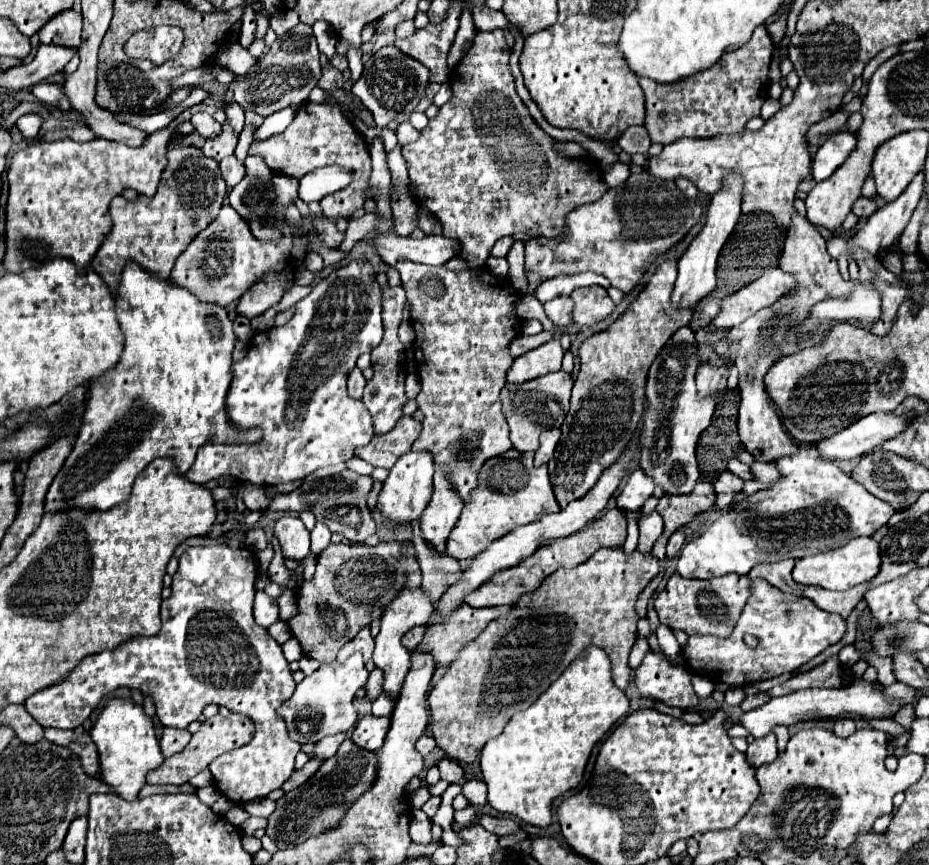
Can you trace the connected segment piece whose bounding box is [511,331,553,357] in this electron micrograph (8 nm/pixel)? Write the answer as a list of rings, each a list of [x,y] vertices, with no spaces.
[[[543,331],[543,333],[533,335],[533,337],[519,335],[519,337],[515,337],[515,341],[513,341],[513,345],[511,345],[511,355],[513,355],[513,357],[519,357],[519,355],[531,351],[531,349],[537,349],[537,347],[545,345],[545,343],[551,341],[551,339],[553,339],[553,333],[549,333],[549,331]]]

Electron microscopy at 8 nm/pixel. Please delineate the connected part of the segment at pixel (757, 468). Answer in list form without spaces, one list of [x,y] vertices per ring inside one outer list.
[[[755,461],[755,463],[751,465],[751,471],[755,473],[755,479],[761,481],[761,483],[771,483],[771,481],[775,481],[775,479],[781,477],[779,469],[777,469],[773,463],[757,463],[757,461]]]

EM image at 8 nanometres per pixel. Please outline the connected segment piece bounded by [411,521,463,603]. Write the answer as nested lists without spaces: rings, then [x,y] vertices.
[[[419,521],[411,523],[413,529],[413,545],[417,549],[417,559],[423,571],[423,589],[427,591],[431,603],[437,603],[447,587],[457,583],[463,573],[463,563],[453,557],[437,553],[431,545],[427,545],[421,537]]]

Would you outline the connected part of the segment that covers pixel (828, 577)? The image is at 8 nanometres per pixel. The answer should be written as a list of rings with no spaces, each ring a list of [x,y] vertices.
[[[859,537],[859,539],[851,539],[841,549],[799,559],[793,569],[793,581],[801,585],[817,585],[829,591],[847,591],[859,583],[873,579],[879,573],[879,567],[881,567],[879,543],[871,537]]]

